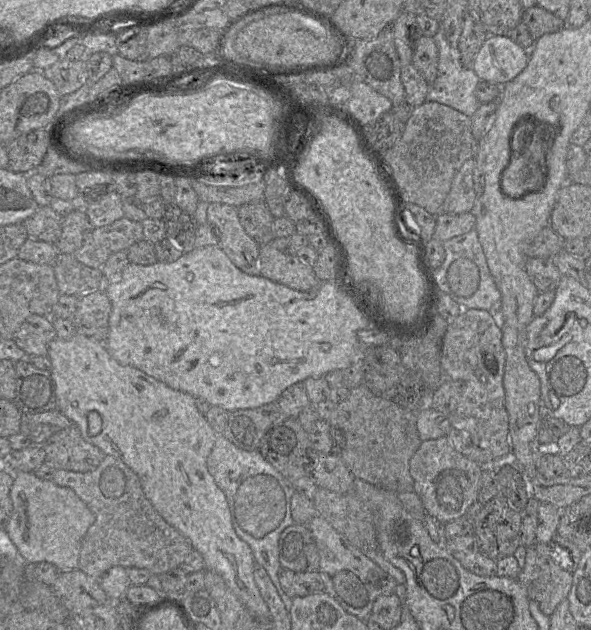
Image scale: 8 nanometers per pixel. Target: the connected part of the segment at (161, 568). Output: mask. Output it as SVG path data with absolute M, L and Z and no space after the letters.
M105 455L98 467L89 472L56 470L52 481L71 488L95 515L94 523L82 539L78 566L92 578L114 566L145 568L154 575L162 575L180 567L193 550L191 542L158 514L146 498L138 476L119 458Z

